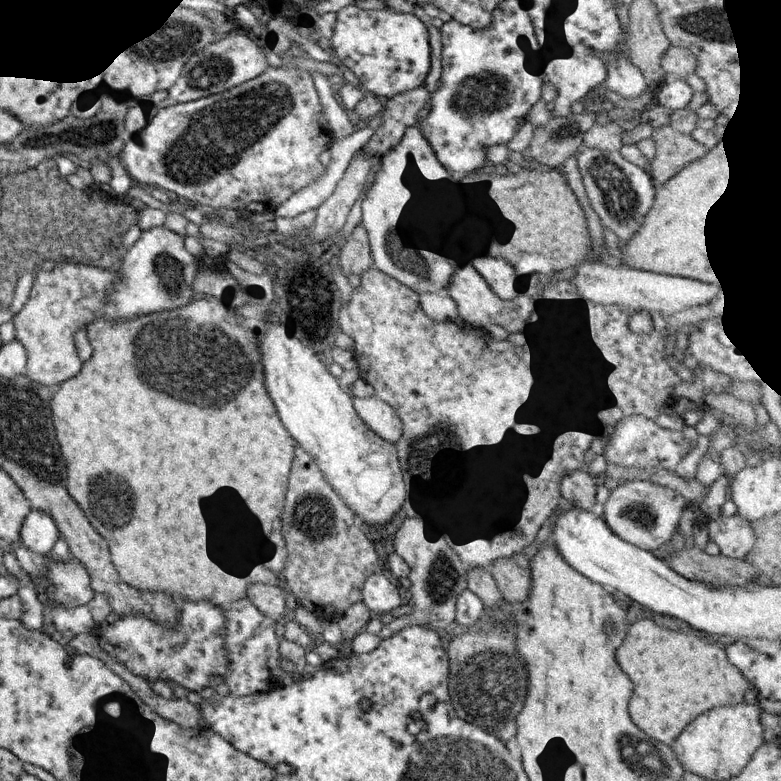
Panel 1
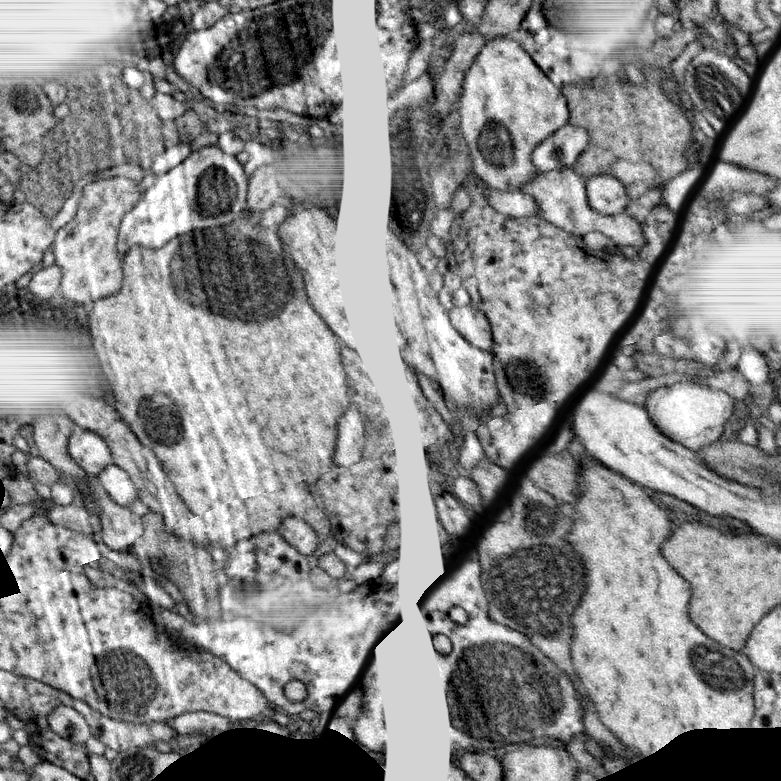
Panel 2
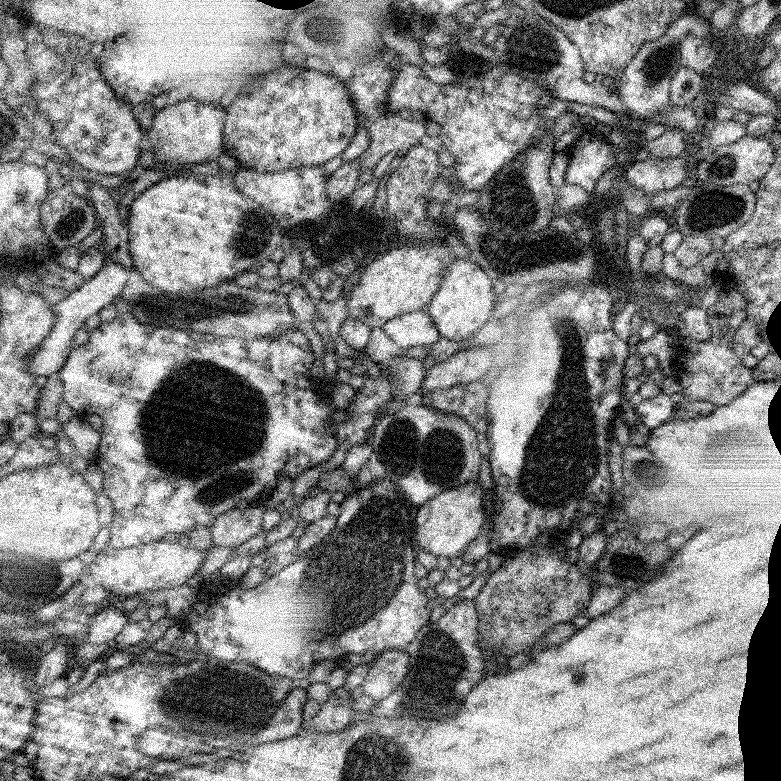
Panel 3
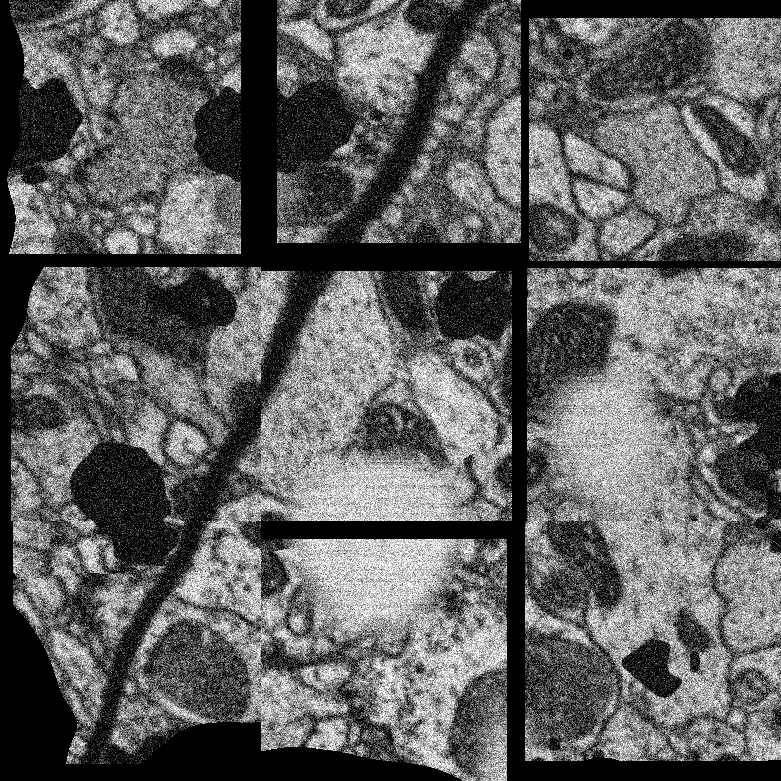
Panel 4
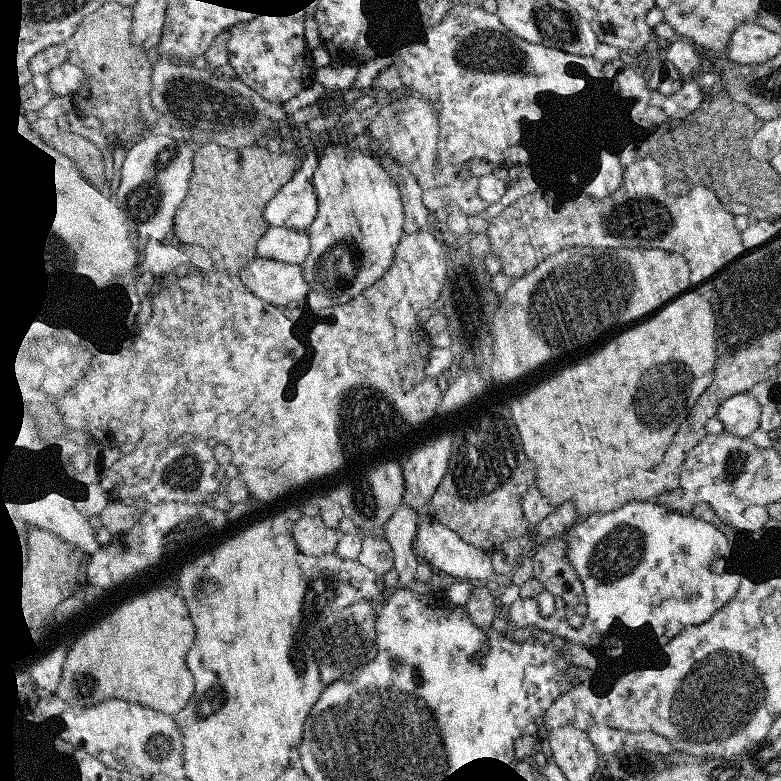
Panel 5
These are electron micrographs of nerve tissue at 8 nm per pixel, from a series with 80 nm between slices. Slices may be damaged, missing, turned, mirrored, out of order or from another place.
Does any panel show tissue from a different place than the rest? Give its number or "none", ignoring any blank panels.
3

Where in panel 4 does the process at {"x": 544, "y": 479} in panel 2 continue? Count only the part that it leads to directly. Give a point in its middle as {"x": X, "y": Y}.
{"x": 572, "y": 515}

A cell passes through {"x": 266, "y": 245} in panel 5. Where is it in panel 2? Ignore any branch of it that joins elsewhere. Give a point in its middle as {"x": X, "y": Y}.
{"x": 604, "y": 194}

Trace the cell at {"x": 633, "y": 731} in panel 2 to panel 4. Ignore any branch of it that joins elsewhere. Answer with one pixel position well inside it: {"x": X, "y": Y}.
{"x": 644, "y": 546}

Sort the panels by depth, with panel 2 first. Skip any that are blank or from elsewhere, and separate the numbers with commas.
2, 1, 5, 4

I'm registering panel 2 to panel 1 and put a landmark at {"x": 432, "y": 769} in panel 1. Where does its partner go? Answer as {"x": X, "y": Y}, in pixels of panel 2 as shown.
{"x": 476, "y": 670}

